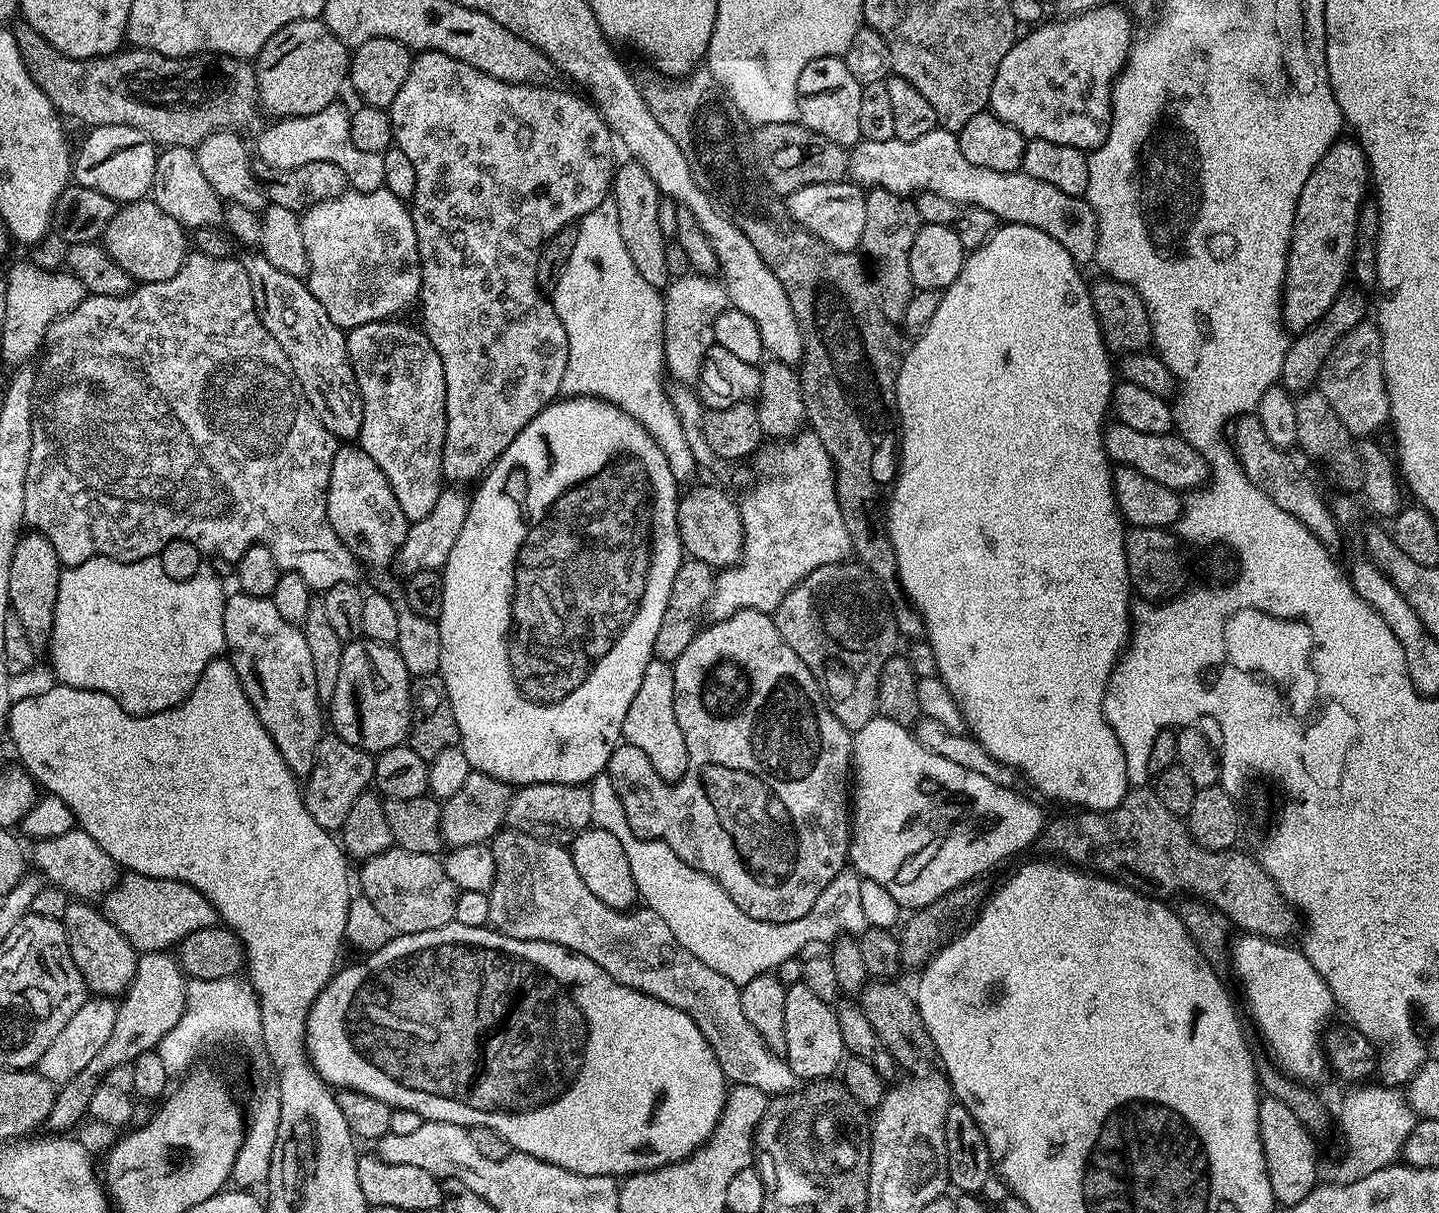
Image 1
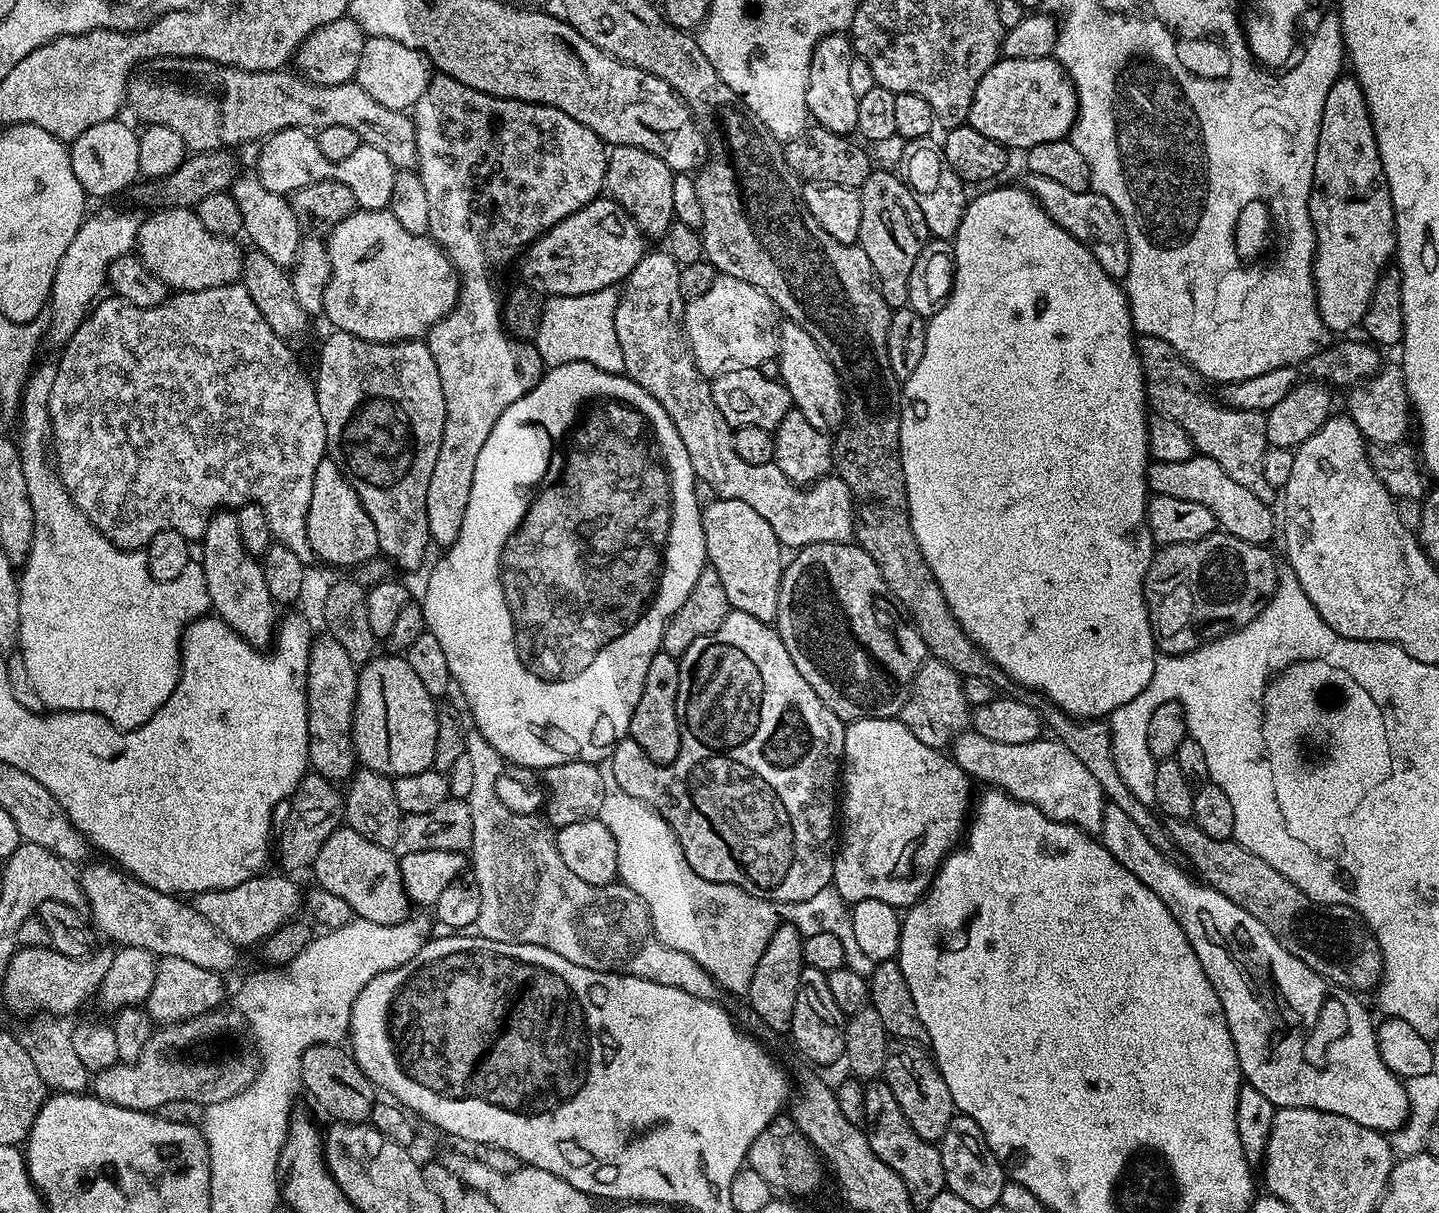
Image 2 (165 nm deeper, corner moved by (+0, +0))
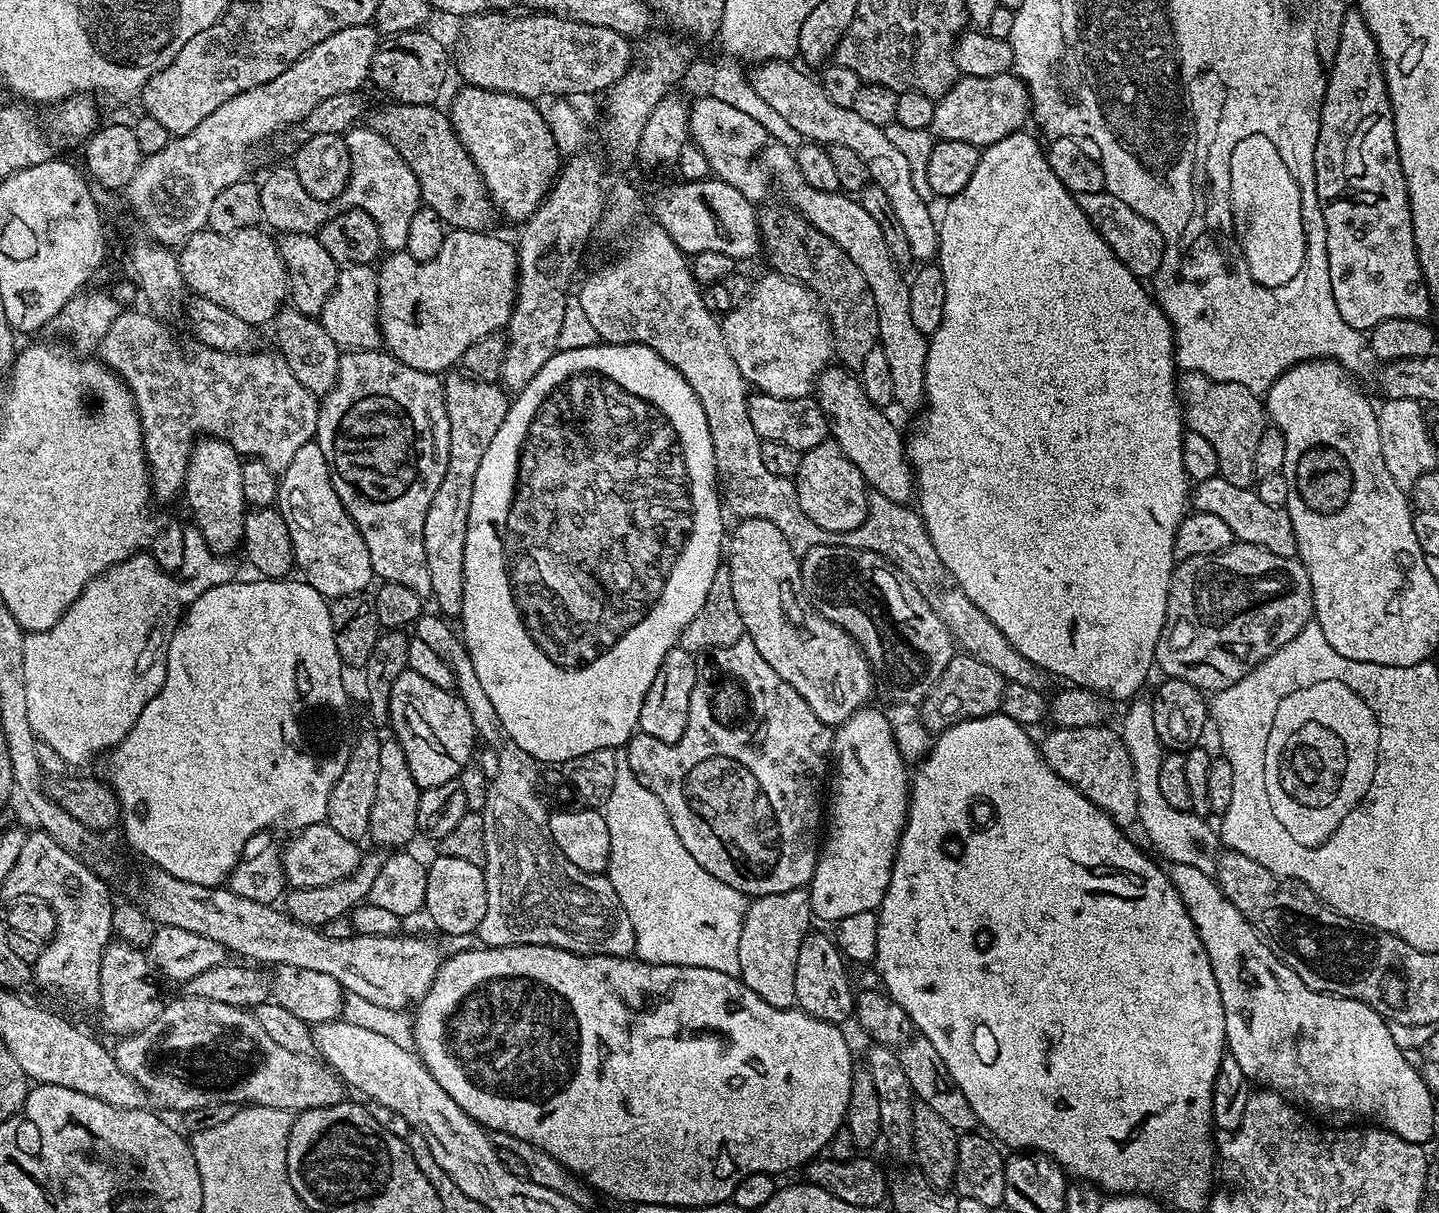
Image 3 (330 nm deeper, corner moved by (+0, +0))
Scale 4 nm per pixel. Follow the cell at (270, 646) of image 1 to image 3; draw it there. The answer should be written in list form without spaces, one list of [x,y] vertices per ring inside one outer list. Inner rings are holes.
[[[200,438],[192,446],[188,469],[184,472],[183,495],[188,495],[194,526],[206,538],[212,552],[225,558],[244,543],[246,505],[242,494],[242,458],[225,440]]]

